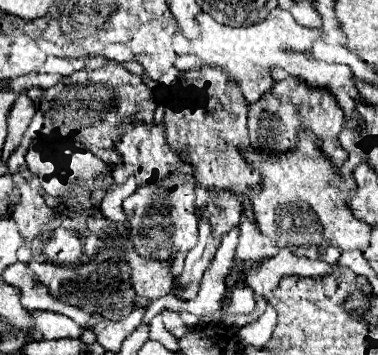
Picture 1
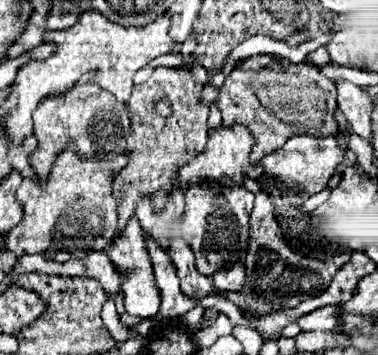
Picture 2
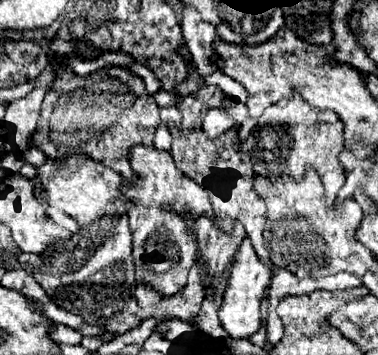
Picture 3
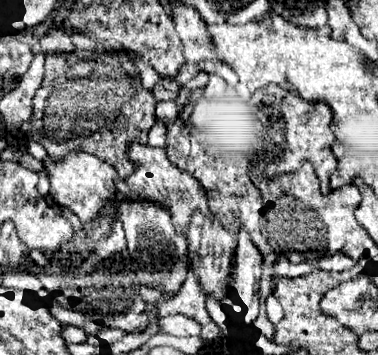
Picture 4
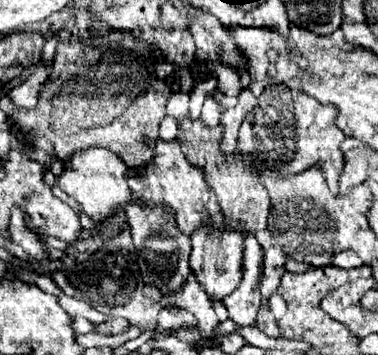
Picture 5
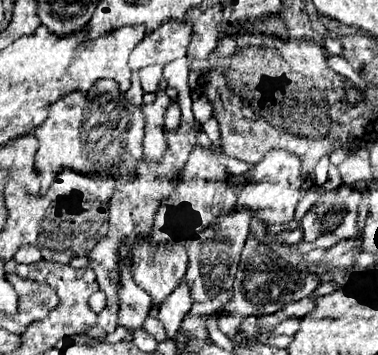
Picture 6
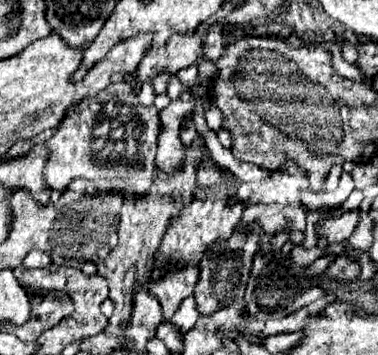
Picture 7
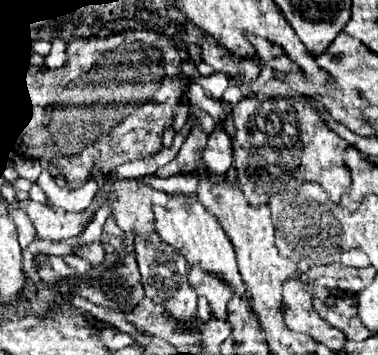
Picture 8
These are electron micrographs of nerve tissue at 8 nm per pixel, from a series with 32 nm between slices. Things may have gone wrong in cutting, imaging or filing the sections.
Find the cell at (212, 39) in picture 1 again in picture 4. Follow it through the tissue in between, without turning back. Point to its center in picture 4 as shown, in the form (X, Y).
(263, 54)

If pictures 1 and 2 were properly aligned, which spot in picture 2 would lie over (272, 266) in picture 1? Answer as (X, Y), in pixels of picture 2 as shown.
(106, 264)

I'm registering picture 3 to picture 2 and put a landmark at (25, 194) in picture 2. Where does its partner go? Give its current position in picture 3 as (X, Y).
(350, 209)

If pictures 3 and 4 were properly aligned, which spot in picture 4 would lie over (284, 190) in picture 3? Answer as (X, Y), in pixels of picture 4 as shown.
(279, 175)

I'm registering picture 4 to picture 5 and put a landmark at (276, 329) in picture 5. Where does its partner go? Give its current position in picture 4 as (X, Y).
(274, 333)

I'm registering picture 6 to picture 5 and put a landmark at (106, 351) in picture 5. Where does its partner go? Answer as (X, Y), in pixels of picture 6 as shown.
(267, 350)

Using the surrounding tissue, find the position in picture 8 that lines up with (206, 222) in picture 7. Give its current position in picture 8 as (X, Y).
(185, 219)

